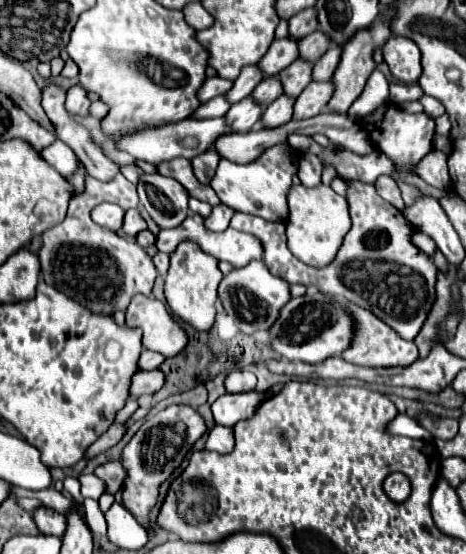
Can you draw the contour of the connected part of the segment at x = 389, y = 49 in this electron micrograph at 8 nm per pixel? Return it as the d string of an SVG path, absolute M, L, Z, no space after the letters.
M392 36L384 44L382 52L384 52L384 60L390 66L390 72L396 80L406 82L406 84L418 82L418 78L422 74L420 50L416 44L412 44L412 40L408 40L404 36Z

